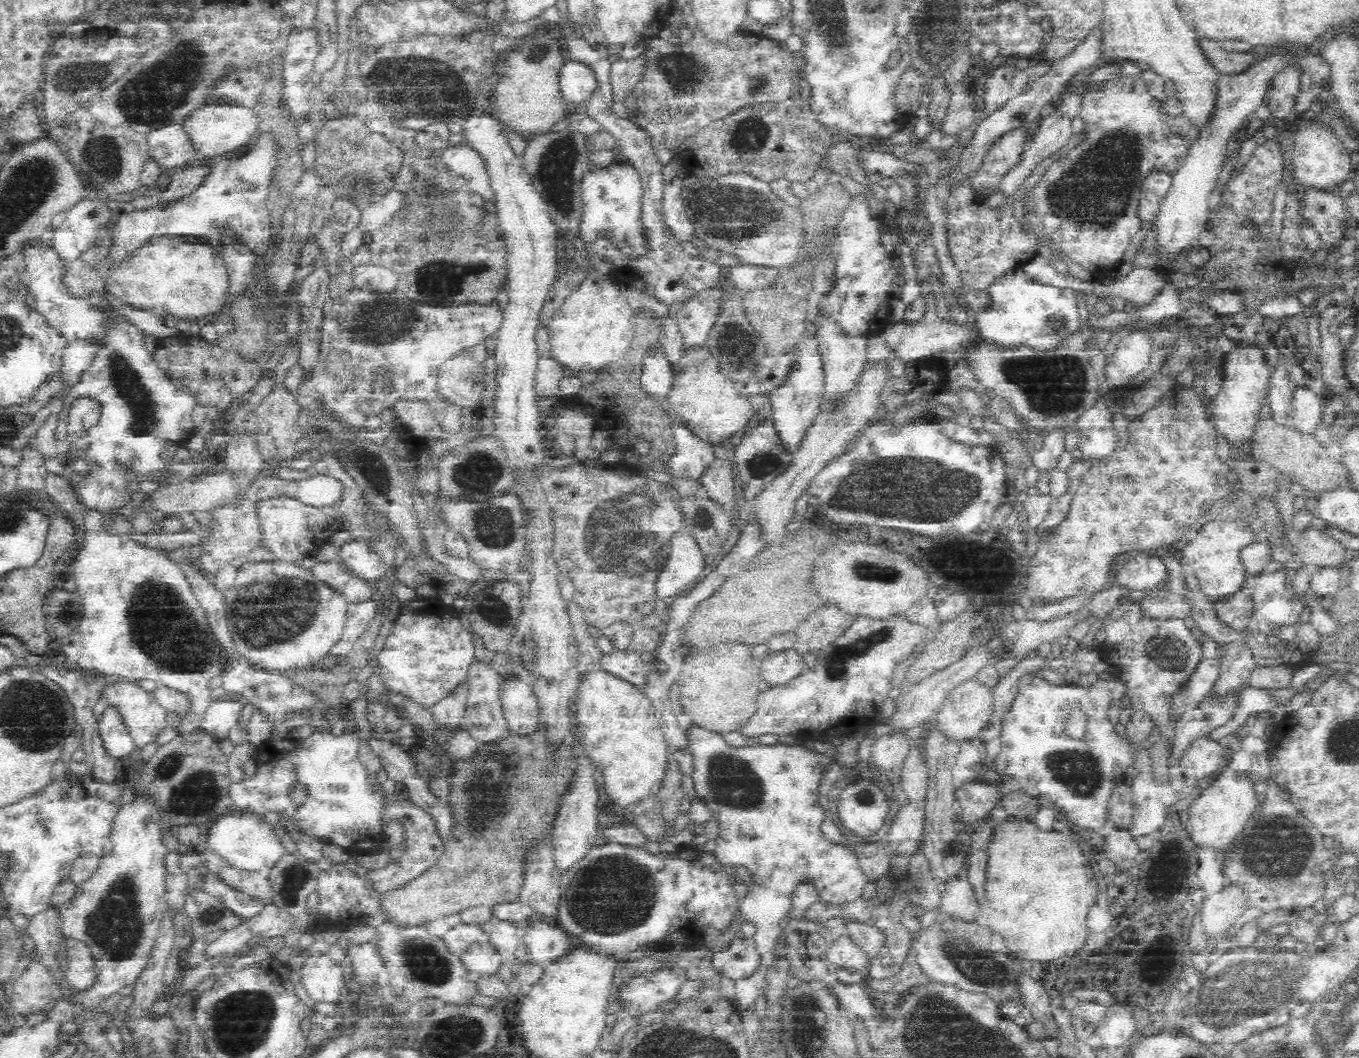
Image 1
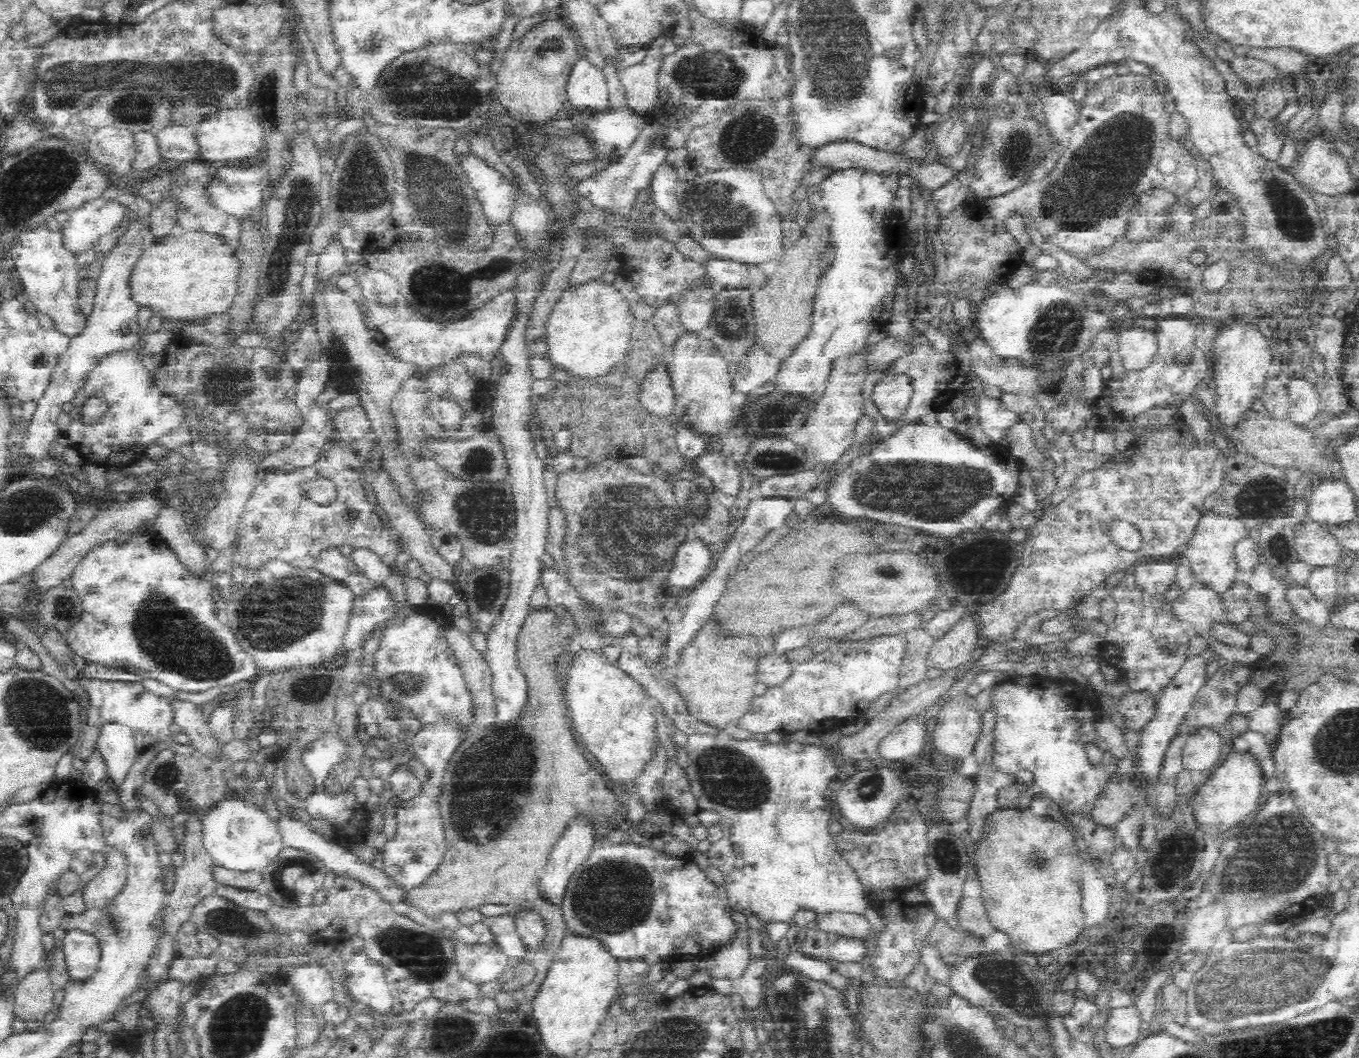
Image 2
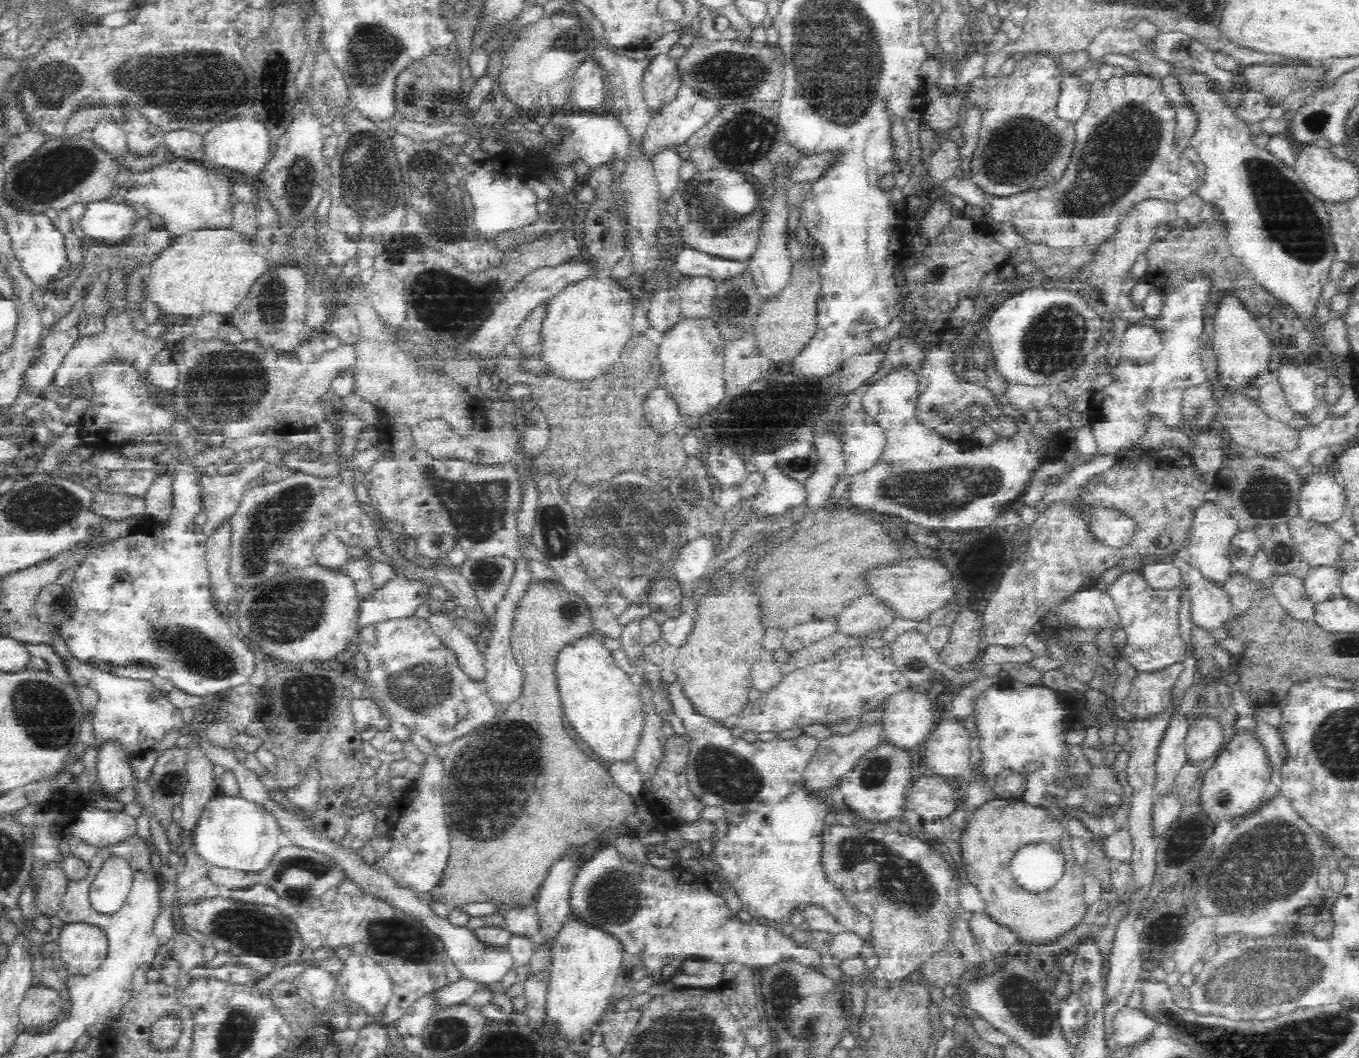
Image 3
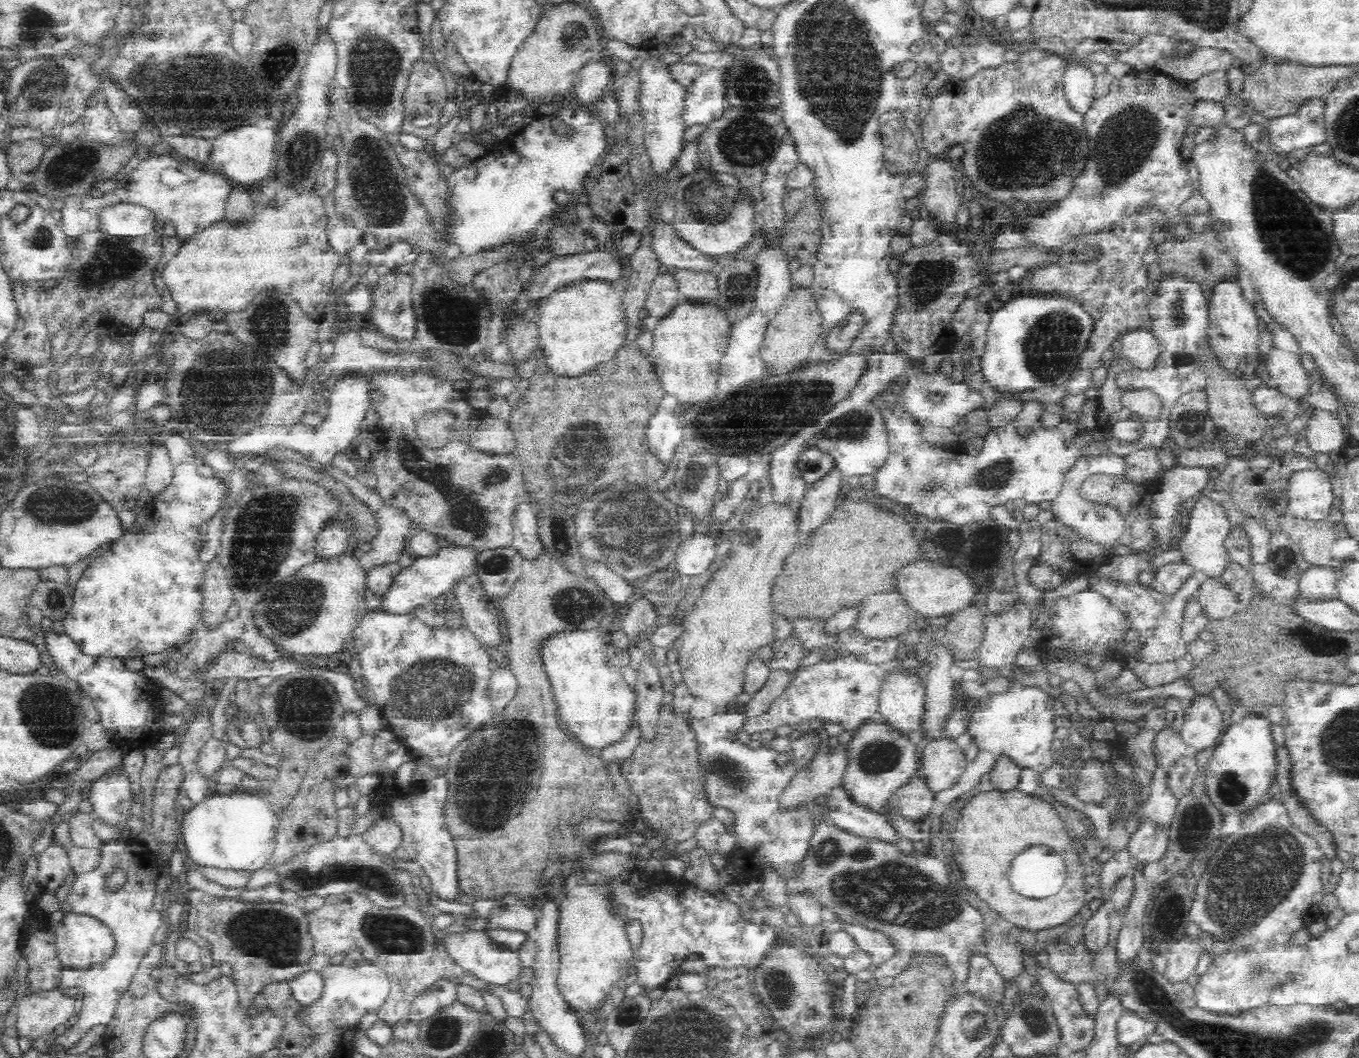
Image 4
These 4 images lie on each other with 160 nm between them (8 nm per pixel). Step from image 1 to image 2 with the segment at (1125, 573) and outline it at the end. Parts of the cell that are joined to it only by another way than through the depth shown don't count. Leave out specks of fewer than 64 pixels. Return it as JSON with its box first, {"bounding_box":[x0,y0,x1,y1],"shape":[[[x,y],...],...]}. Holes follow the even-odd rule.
{"bounding_box":[1131,560,1177,596],"shape":[[[1176,560],[1172,563],[1152,562],[1152,564],[1141,561],[1133,566],[1131,574],[1141,592],[1163,596],[1174,584],[1177,574]]]}

